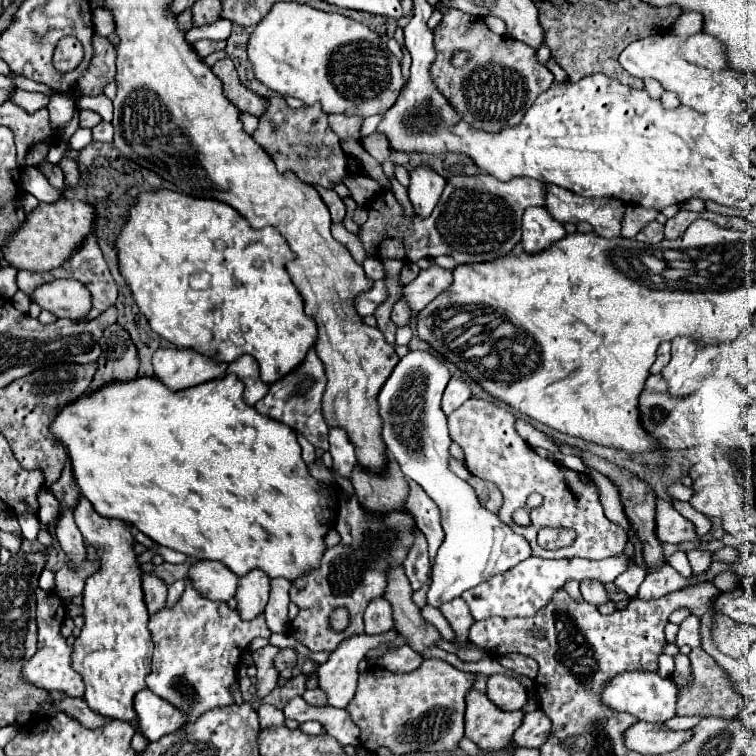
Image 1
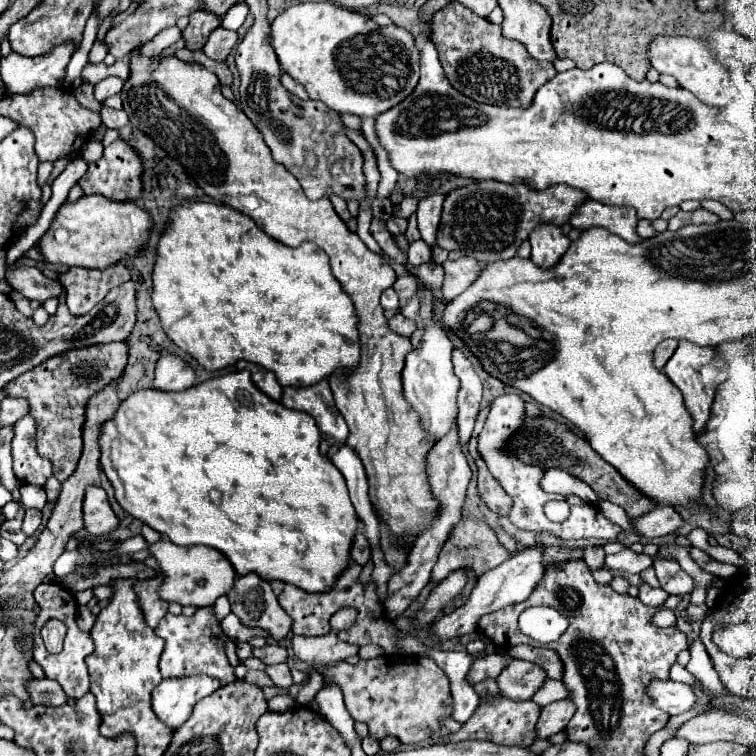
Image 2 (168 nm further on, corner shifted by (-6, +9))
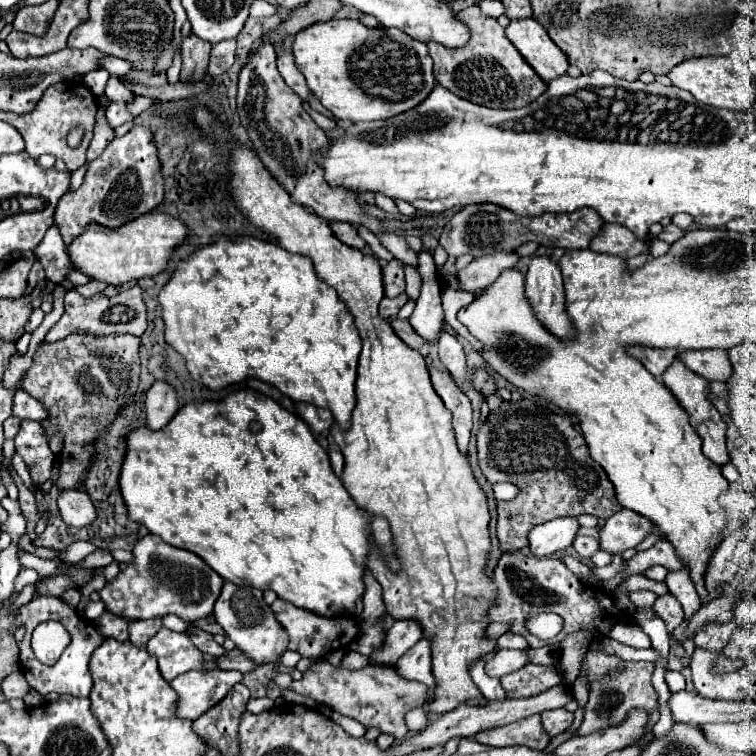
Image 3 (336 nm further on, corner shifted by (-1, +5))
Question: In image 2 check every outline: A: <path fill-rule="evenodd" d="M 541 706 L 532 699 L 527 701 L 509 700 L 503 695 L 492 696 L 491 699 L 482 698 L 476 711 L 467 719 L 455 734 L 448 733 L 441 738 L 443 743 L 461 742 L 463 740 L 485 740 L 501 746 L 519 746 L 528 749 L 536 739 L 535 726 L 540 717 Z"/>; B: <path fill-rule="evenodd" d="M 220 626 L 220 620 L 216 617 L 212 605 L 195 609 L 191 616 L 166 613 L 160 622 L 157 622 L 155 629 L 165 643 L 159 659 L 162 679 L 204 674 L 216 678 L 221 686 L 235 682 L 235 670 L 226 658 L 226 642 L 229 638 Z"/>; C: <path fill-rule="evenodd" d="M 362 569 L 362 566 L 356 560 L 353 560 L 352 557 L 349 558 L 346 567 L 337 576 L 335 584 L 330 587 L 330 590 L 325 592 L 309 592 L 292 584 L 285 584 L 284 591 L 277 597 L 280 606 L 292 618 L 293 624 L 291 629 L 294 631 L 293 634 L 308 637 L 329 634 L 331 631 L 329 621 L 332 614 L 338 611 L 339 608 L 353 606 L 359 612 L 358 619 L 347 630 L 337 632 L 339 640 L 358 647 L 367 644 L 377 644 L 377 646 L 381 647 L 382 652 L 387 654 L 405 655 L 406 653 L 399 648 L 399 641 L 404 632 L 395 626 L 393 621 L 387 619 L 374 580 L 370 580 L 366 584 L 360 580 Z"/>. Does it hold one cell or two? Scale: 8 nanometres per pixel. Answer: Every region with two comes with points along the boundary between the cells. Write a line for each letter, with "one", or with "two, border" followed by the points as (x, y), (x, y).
A: one
B: one
C: one

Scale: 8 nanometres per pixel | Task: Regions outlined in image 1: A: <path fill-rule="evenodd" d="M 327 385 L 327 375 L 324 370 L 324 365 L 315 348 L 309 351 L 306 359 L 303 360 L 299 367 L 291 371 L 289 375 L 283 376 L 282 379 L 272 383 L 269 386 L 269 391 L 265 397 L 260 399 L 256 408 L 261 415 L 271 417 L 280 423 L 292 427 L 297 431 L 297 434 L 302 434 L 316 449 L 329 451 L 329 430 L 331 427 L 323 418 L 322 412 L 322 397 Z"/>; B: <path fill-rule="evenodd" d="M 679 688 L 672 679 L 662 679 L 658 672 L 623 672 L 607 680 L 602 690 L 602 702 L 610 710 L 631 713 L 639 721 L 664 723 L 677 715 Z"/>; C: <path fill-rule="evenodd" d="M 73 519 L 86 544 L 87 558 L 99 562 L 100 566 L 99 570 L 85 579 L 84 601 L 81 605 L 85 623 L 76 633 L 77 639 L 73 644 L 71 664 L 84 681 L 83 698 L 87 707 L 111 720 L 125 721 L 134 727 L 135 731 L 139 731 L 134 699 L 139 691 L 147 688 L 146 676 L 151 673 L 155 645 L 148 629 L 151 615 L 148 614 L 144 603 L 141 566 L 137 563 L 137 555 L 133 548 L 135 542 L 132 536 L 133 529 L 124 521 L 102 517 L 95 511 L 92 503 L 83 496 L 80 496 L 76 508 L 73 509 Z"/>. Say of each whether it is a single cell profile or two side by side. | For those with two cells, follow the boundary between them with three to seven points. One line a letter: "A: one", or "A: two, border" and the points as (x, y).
A: one
B: one
C: one

